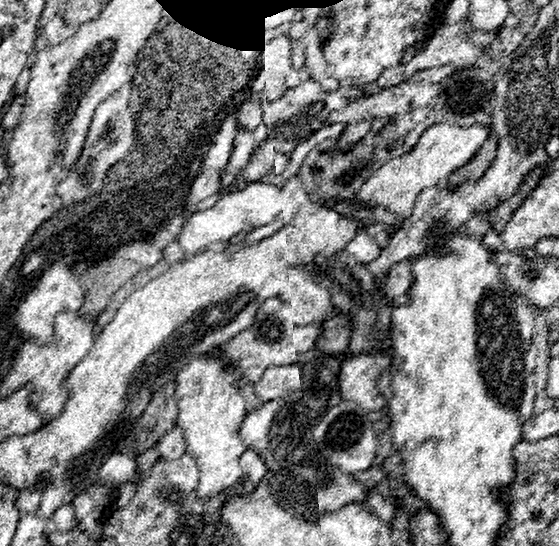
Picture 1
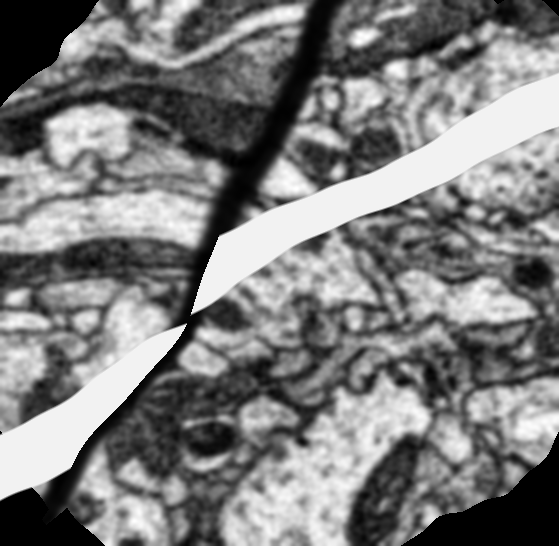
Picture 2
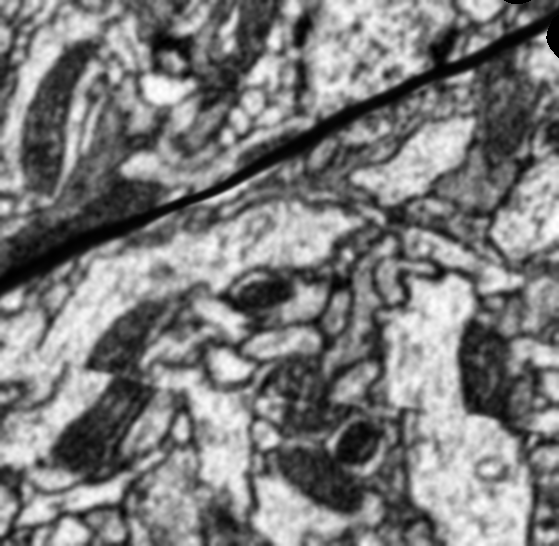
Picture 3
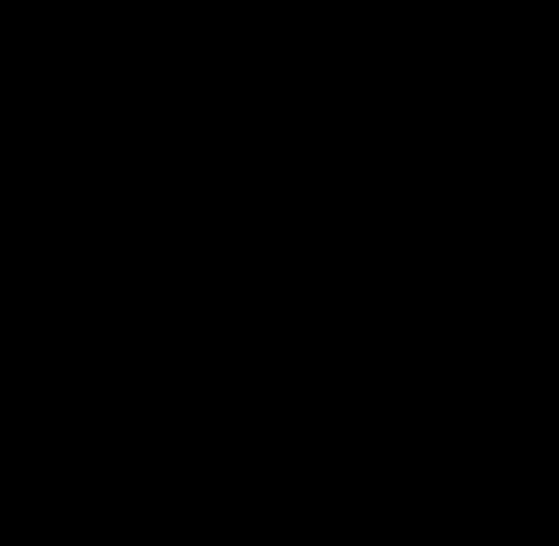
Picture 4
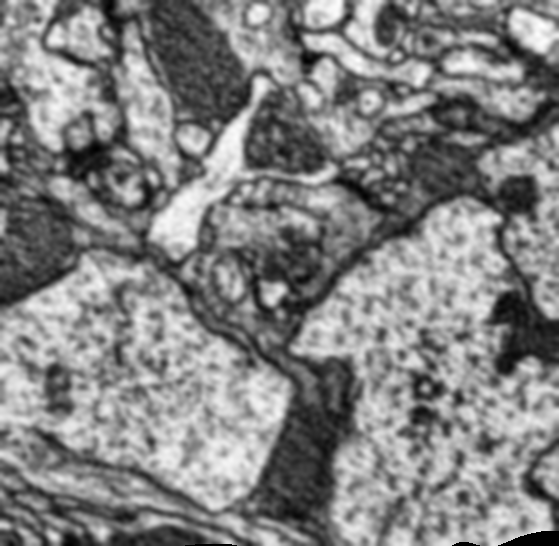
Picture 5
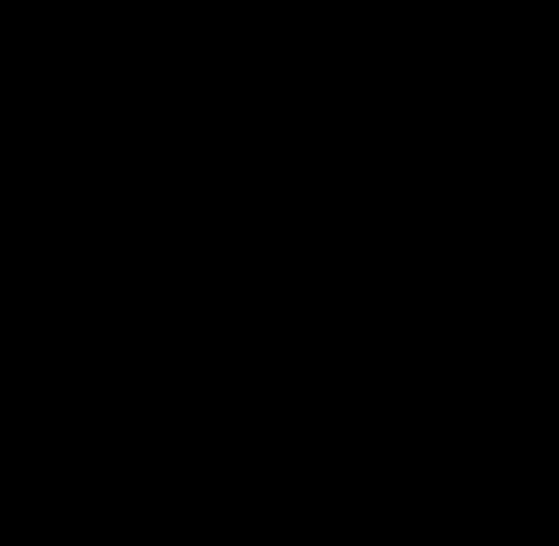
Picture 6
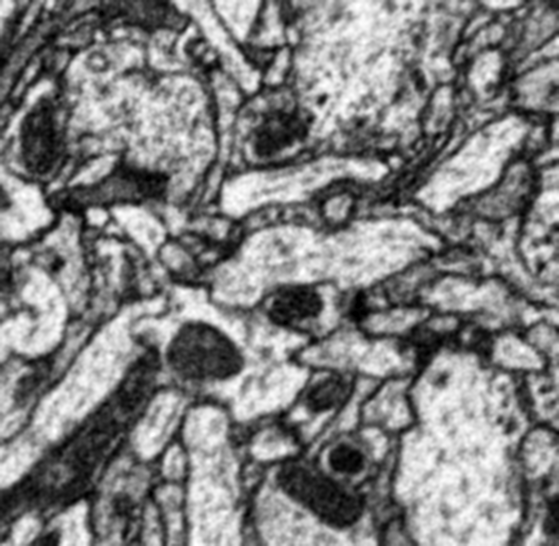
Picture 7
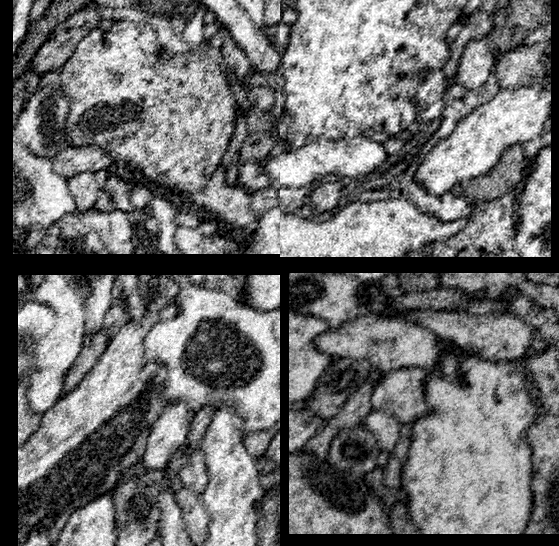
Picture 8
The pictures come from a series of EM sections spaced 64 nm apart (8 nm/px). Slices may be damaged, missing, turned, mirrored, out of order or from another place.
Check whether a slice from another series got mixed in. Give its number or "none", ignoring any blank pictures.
5

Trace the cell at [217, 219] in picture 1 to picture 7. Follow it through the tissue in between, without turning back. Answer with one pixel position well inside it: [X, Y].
[297, 185]

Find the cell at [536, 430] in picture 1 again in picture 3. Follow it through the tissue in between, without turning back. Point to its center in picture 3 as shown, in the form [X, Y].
[554, 422]

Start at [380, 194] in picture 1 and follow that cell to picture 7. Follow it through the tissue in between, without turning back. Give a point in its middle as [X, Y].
[478, 165]

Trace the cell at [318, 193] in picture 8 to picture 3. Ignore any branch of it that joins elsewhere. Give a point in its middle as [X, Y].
[318, 159]

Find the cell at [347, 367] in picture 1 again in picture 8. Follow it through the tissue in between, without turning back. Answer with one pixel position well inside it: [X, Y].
[402, 393]

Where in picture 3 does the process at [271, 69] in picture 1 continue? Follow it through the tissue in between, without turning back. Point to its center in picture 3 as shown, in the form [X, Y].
[266, 71]

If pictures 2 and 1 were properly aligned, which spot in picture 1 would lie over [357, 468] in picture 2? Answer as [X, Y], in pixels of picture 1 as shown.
[462, 359]

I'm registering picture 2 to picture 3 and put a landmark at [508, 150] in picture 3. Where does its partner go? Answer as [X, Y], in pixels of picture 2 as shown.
[548, 350]

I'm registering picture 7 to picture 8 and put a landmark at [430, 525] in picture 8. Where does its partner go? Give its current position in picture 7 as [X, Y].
[421, 537]

